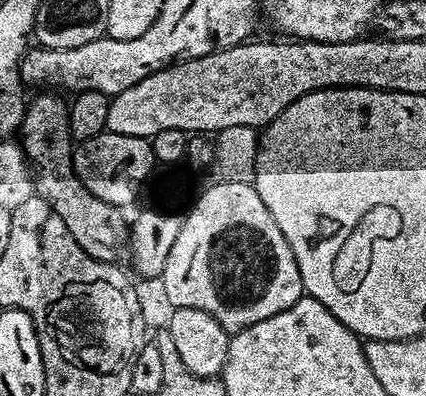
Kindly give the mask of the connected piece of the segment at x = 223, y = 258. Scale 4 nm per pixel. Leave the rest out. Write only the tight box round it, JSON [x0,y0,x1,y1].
[161,181,305,333]

